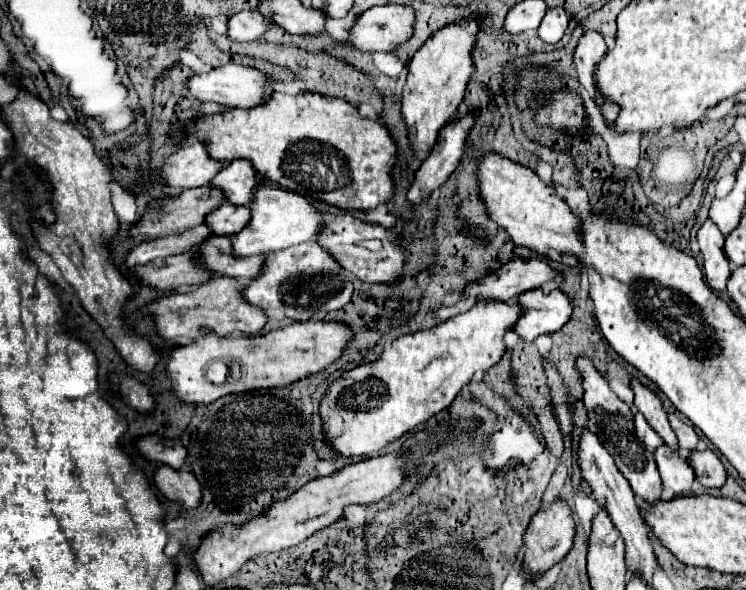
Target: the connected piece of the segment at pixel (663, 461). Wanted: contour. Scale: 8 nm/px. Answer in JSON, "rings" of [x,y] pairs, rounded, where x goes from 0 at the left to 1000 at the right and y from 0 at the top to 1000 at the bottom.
{"rings":[[[883,758],[878,764],[881,795],[889,812],[889,825],[902,829],[908,839],[924,839],[926,822],[932,815],[932,798],[924,788],[921,771],[902,764],[902,758]]]}

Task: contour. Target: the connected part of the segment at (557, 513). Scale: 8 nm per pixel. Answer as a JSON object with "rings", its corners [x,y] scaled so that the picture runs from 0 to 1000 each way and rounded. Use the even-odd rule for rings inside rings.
{"rings":[[[747,846],[736,856],[736,863],[720,866],[701,910],[701,920],[706,924],[704,947],[701,947],[704,964],[709,964],[714,971],[728,971],[728,968],[739,964],[744,954],[749,954],[760,941],[760,934],[768,924],[768,910],[771,910],[771,880],[768,880],[765,859],[757,849]]]}

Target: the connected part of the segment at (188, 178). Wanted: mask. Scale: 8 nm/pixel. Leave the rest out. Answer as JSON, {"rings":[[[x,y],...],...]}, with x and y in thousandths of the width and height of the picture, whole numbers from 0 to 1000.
{"rings":[[[253,239],[224,269],[213,293],[216,303],[232,320],[259,320],[280,314],[296,283],[302,283],[302,276],[283,269],[275,242]]]}

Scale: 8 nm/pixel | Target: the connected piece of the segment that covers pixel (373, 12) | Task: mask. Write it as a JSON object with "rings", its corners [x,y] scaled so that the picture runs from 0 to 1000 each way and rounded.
{"rings":[[[521,5],[500,12],[481,29],[465,76],[484,86],[527,86],[552,63],[555,37],[550,10]]]}

